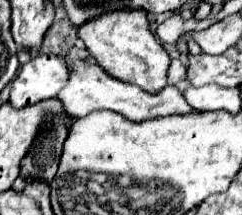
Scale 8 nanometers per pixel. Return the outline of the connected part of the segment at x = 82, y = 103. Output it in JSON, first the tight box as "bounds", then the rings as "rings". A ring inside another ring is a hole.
{"bounds":[57,61,195,121],"rings":[[[73,61],[73,65],[75,65],[75,73],[71,73],[71,81],[59,91],[59,97],[57,97],[57,99],[63,101],[67,113],[73,119],[79,119],[79,117],[89,115],[89,113],[99,111],[99,109],[117,111],[131,121],[145,121],[145,119],[153,119],[153,117],[181,115],[181,113],[195,111],[175,87],[165,87],[157,93],[147,93],[145,89],[139,89],[133,83],[125,83],[125,81],[119,81],[119,79],[111,77],[101,67],[79,65],[79,61]]]}

